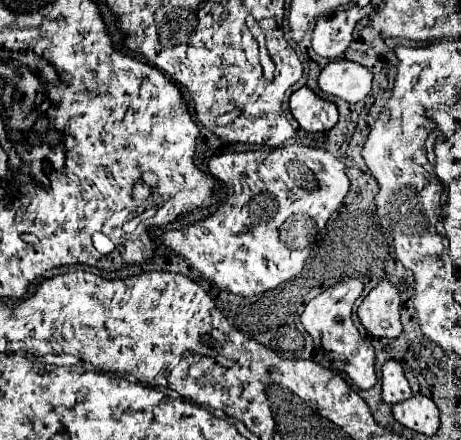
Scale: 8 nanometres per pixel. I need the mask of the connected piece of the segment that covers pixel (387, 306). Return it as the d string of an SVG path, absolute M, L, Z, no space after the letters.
M382 281L378 283L358 307L360 323L374 337L398 337L400 325L400 295L396 285Z

